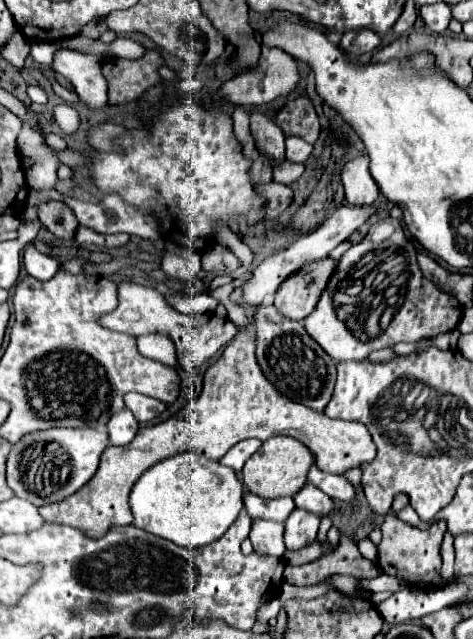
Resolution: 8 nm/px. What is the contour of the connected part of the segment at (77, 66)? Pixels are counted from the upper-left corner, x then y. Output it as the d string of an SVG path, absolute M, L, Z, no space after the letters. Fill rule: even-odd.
M59 50L53 70L73 86L81 102L91 108L103 108L107 104L107 80L101 72L101 64L103 58L99 56Z

